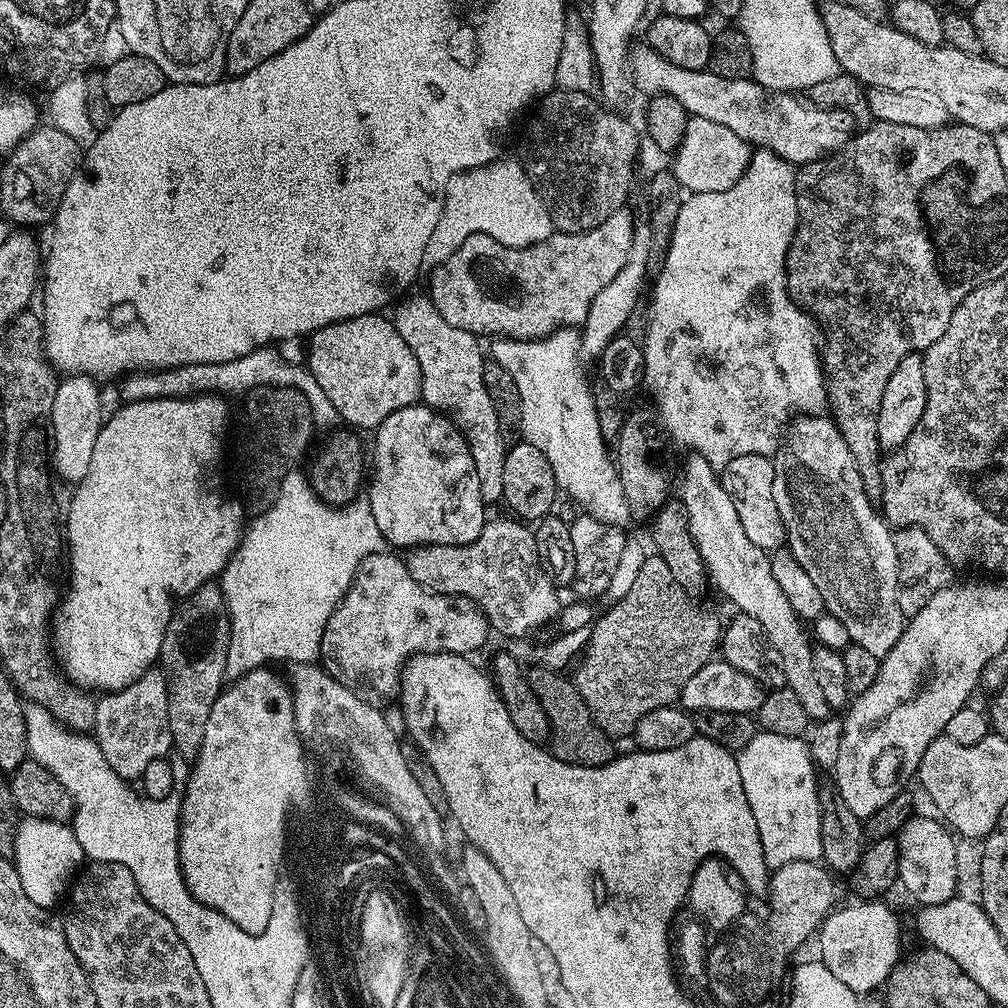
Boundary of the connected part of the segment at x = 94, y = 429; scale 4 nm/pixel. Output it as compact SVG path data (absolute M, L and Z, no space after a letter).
M68 374L63 377L56 385L56 393L54 394L54 410L52 411L52 439L50 441L50 464L54 469L55 475L60 476L64 480L69 480L72 486L79 484L82 478L86 478L86 470L90 470L90 457L94 455L94 442L98 442L98 434L100 433L100 426L102 423L102 415L100 416L100 392L97 381L93 380L91 376L78 376L75 374Z

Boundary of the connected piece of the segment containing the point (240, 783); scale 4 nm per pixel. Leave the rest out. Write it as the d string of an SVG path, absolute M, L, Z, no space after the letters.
M261 666L251 668L242 676L237 676L231 681L232 685L225 687L220 696L214 702L210 710L210 718L206 718L206 734L202 734L202 746L200 753L196 755L191 765L192 773L188 776L188 785L182 788L182 799L180 801L180 871L184 875L184 885L190 894L198 902L208 908L213 908L218 914L222 914L234 926L238 926L243 932L257 936L264 932L268 925L268 919L272 913L274 891L272 887L278 884L278 873L281 871L281 864L276 861L280 856L280 820L284 820L284 808L288 800L294 798L294 790L300 788L302 782L302 766L300 765L300 752L296 752L296 726L294 706L292 705L292 693L289 685L276 672L271 672L271 667Z

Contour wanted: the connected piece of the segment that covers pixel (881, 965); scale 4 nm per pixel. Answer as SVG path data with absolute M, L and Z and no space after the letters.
M868 900L865 902L856 902L852 906L846 906L839 910L833 909L821 921L816 939L820 948L819 959L821 963L827 966L834 978L842 982L849 990L857 996L866 996L874 988L879 989L886 981L890 973L899 964L902 956L900 952L900 942L902 940L902 930L900 922L895 912L882 900Z

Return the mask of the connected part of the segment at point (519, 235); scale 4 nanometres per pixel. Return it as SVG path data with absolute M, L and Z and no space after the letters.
M497 158L481 168L460 172L450 178L444 195L444 209L438 226L430 234L429 249L445 248L449 253L462 246L474 234L486 234L502 246L529 248L554 235L552 219L524 172L519 159Z

